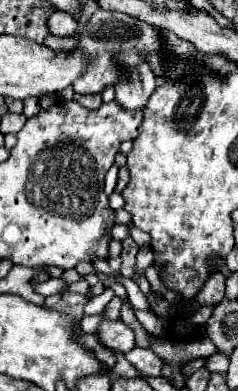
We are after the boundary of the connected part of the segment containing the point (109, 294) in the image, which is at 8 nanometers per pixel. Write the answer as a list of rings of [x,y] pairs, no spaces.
[[[106,289],[102,295],[96,295],[96,297],[92,297],[92,299],[86,303],[84,313],[86,313],[86,315],[102,313],[102,311],[104,311],[104,307],[110,303],[110,299],[112,299],[112,297],[114,297],[114,291],[112,291],[112,289]]]

